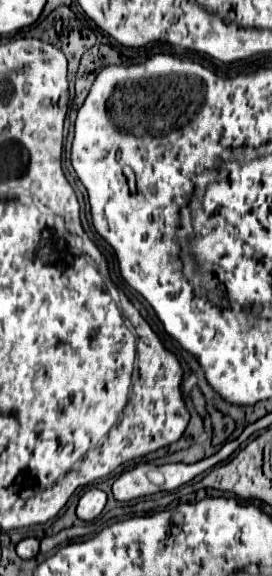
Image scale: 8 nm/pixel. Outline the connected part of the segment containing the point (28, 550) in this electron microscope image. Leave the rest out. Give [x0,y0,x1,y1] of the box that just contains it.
[16,537,38,559]

